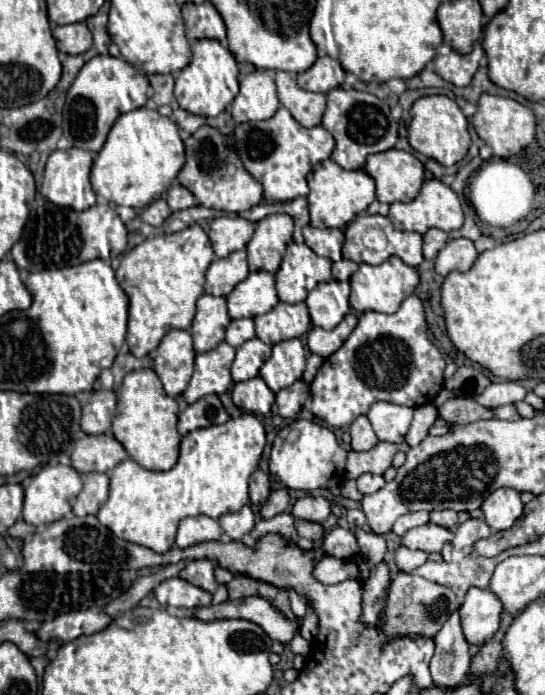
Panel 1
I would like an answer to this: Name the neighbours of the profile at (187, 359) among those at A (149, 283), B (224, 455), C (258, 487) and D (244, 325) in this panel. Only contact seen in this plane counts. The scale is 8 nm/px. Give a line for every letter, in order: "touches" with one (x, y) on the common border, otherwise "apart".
A: touches (165, 334)
B: apart
C: apart
D: apart

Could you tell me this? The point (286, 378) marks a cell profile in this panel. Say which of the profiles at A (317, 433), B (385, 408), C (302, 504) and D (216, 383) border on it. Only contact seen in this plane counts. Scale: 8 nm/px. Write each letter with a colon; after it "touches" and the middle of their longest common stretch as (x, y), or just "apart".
A: apart
B: apart
C: apart
D: apart

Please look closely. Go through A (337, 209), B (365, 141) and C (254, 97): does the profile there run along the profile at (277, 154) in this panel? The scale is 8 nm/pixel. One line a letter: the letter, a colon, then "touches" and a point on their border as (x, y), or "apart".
A: touches (310, 171)
B: touches (332, 136)
C: touches (268, 117)

